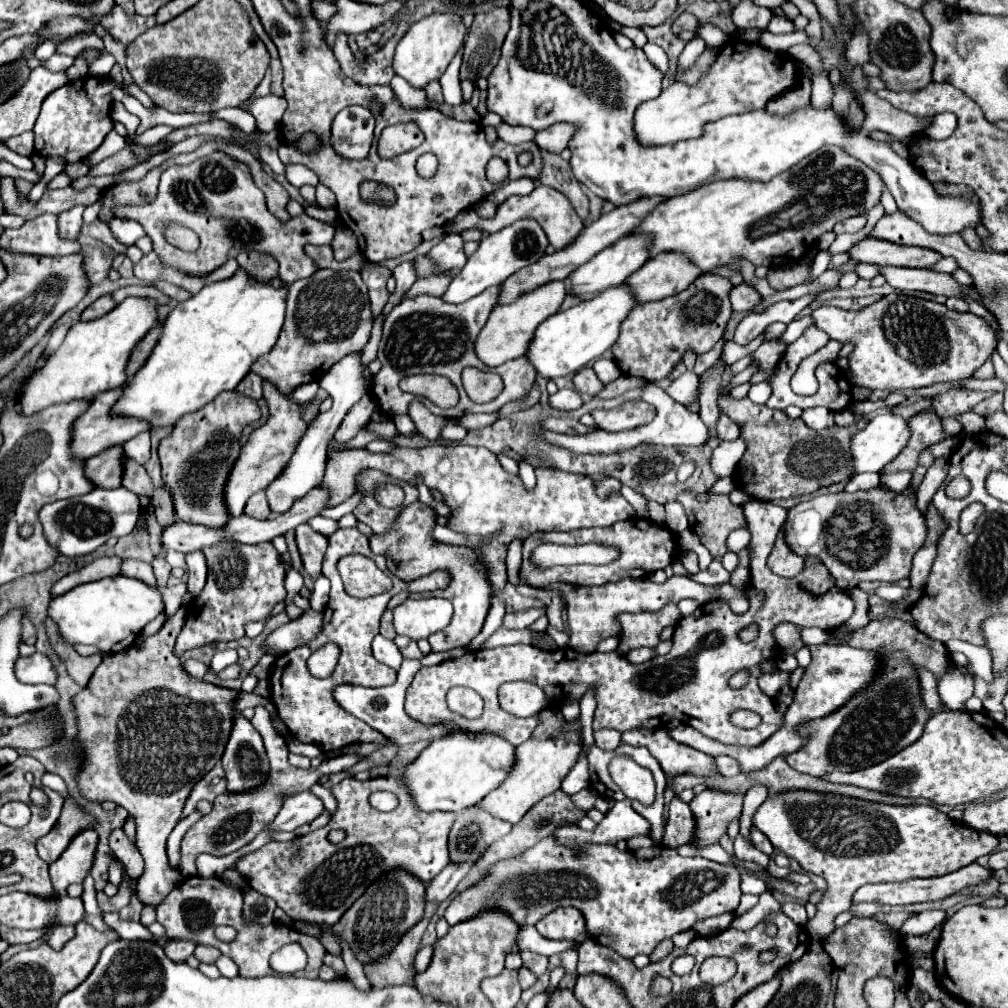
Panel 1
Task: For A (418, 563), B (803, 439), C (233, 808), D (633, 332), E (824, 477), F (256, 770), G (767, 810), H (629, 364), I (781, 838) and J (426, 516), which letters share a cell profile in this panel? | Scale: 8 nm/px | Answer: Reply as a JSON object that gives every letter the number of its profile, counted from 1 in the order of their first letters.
{"A":1,"B":2,"C":3,"D":4,"E":2,"F":5,"G":6,"H":4,"I":6,"J":1}

